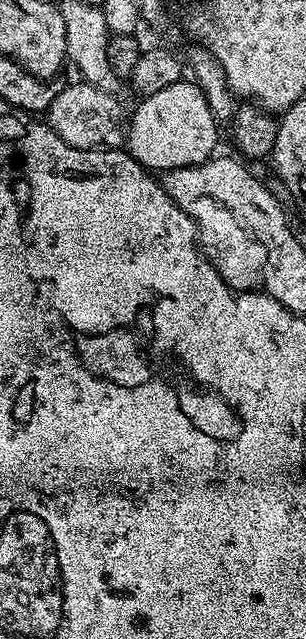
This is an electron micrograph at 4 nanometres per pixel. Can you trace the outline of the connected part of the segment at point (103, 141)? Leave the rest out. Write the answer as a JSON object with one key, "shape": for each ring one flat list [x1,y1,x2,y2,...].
{"shape":[[78,83,79,85,69,85,66,89,58,88,53,94,51,103,47,110,47,123,71,147,80,149,115,149,126,140,127,113,121,110,121,105,116,100,114,94,99,90,93,85]]}

